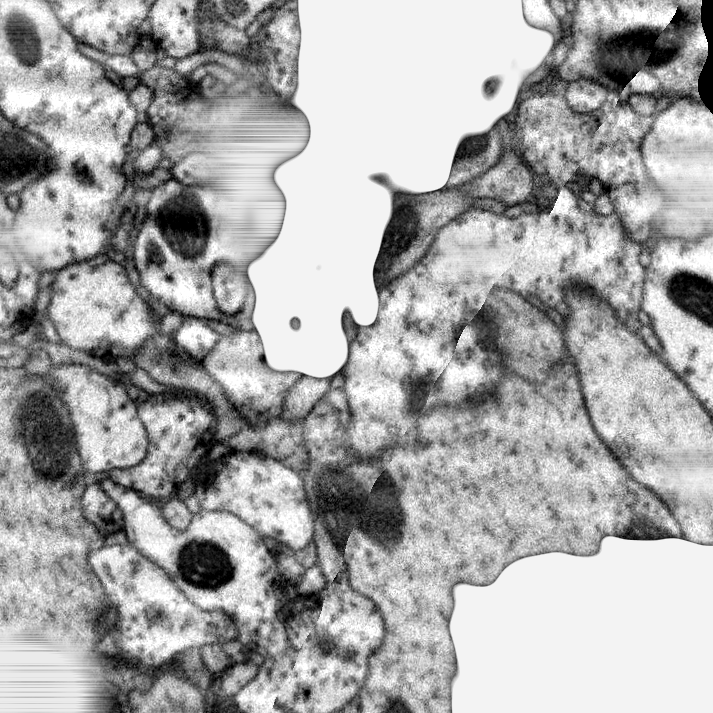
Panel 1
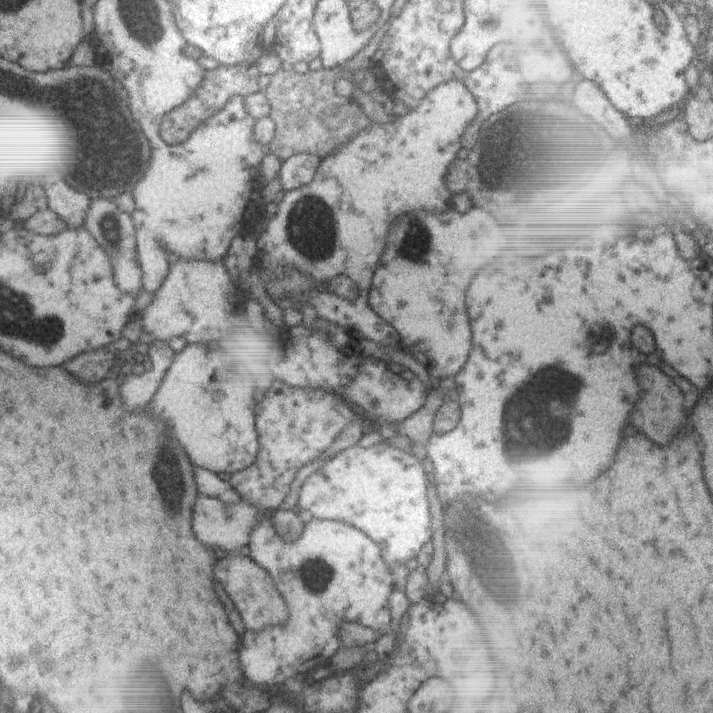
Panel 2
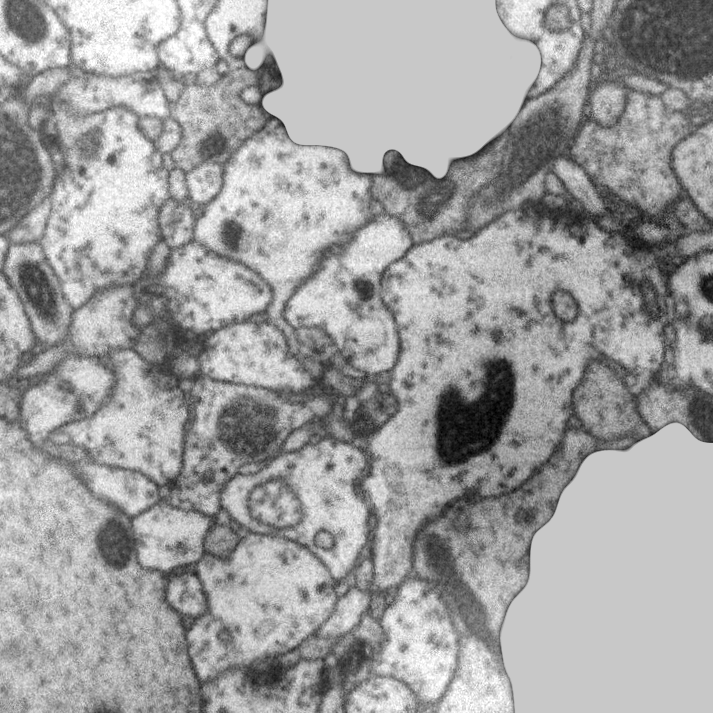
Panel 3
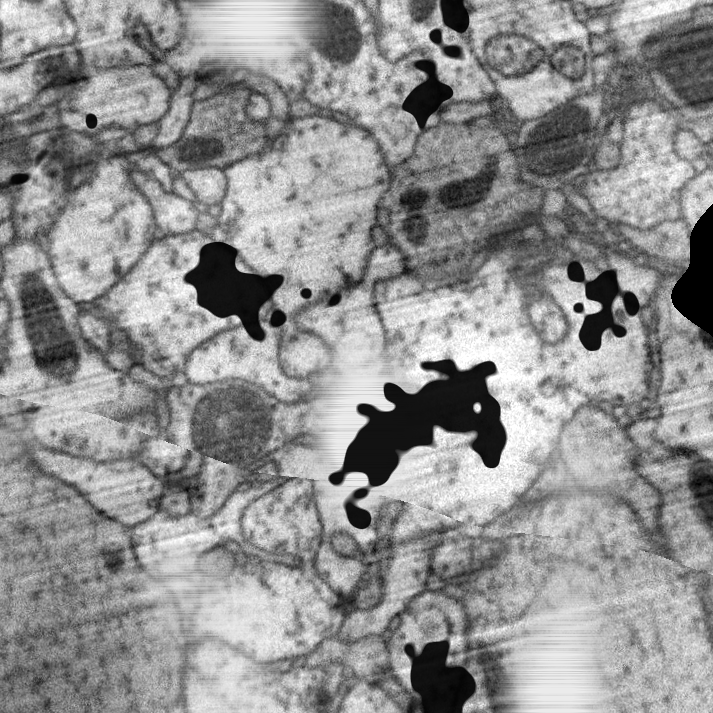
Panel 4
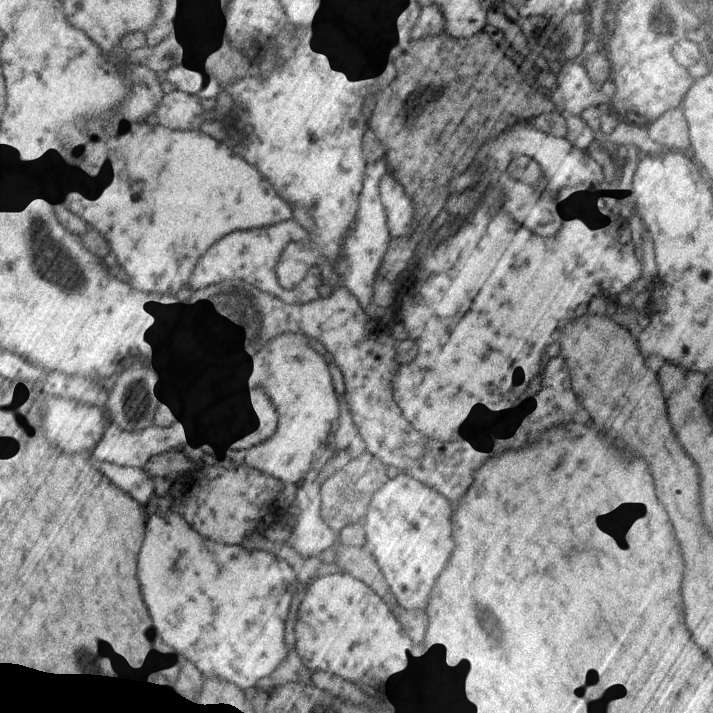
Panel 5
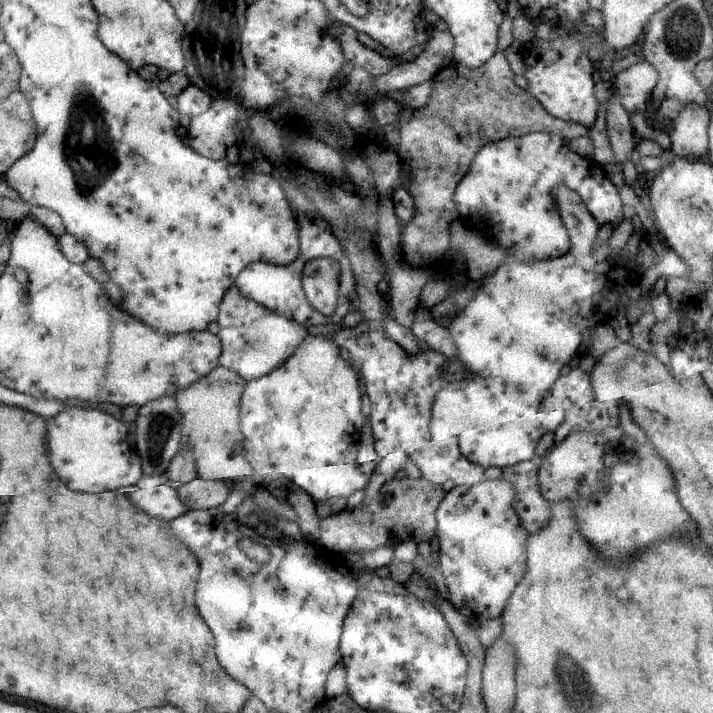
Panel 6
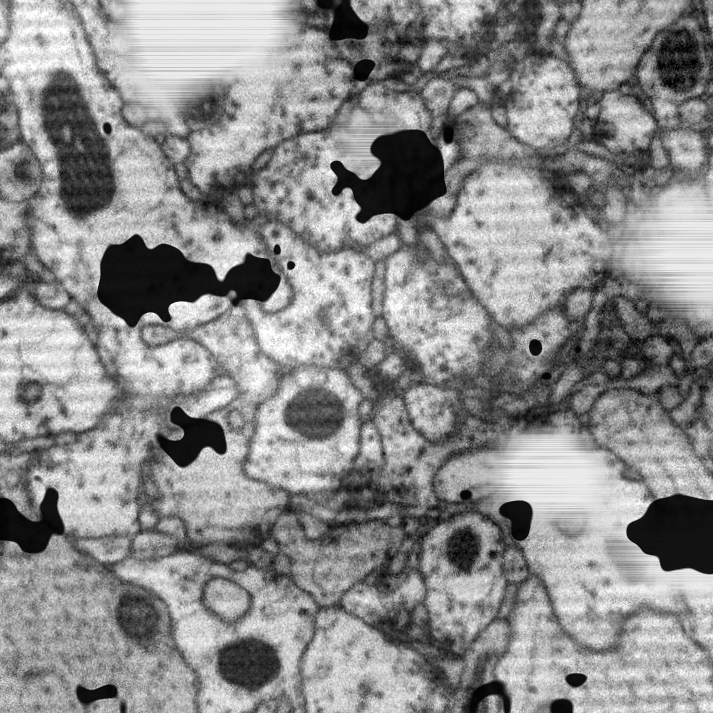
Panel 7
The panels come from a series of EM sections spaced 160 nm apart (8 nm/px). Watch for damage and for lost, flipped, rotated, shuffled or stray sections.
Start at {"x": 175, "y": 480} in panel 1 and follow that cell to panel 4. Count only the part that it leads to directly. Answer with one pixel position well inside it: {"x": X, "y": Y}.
{"x": 223, "y": 428}

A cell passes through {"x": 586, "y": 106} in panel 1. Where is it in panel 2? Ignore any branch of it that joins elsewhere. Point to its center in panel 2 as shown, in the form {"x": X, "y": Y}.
{"x": 705, "y": 120}

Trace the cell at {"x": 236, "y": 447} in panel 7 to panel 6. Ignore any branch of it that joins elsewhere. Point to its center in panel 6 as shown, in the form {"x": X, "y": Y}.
{"x": 210, "y": 408}

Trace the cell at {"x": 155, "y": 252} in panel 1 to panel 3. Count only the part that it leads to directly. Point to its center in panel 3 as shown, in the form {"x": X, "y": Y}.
{"x": 295, "y": 189}

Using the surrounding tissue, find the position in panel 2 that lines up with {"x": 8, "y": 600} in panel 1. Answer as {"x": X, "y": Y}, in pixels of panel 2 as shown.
{"x": 120, "y": 599}

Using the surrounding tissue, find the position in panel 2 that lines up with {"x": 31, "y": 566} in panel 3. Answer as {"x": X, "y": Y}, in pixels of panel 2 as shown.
{"x": 89, "y": 541}

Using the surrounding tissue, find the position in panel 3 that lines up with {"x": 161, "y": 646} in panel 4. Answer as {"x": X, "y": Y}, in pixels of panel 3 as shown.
{"x": 161, "y": 639}

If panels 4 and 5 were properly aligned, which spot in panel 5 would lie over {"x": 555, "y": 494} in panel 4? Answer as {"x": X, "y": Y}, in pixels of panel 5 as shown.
{"x": 553, "y": 390}

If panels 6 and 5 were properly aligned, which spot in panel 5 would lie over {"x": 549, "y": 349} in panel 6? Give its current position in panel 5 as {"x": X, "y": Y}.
{"x": 525, "y": 330}

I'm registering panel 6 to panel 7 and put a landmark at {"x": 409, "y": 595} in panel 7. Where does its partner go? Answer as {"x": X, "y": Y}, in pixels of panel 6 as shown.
{"x": 438, "y": 556}

